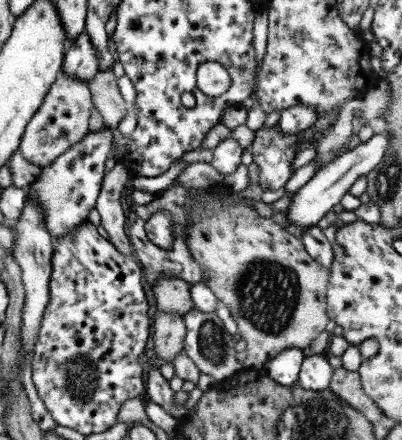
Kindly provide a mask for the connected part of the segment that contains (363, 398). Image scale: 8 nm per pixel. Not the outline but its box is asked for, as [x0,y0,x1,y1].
[328,367,384,422]

